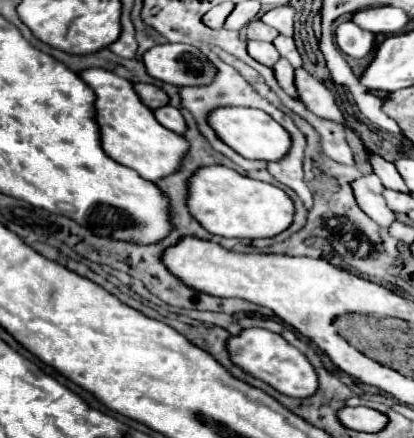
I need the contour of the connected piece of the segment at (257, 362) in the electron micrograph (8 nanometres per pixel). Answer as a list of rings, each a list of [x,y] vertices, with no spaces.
[[[243,329],[241,333],[229,337],[227,351],[231,361],[241,367],[245,373],[265,381],[267,385],[275,387],[279,393],[289,397],[309,397],[317,391],[317,375],[309,359],[289,345],[281,335],[271,333],[267,329]]]

